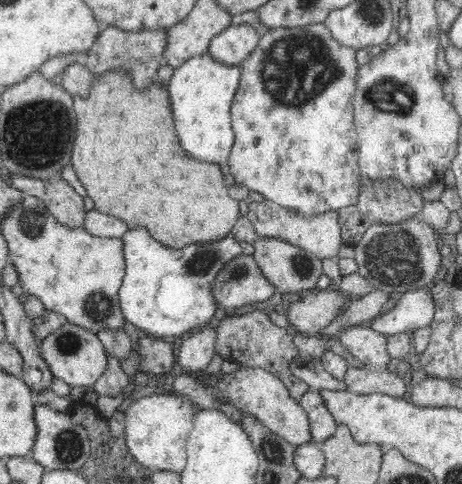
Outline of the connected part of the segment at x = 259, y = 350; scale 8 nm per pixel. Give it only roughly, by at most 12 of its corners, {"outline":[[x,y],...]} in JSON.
{"outline":[[267,310],[214,322],[216,354],[278,376],[292,398],[309,385],[290,372],[300,351]]}

